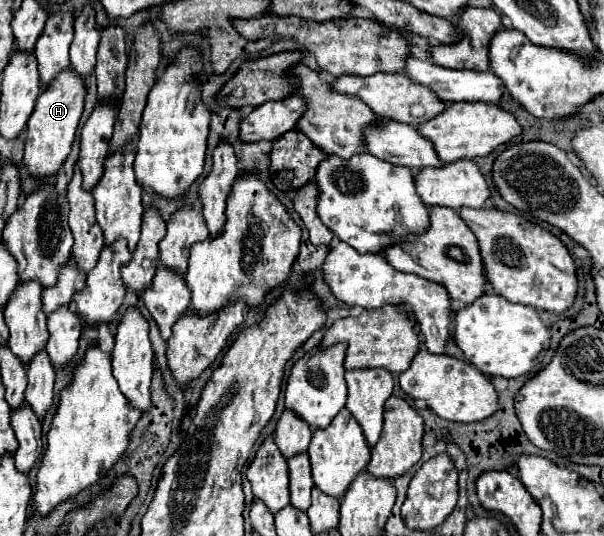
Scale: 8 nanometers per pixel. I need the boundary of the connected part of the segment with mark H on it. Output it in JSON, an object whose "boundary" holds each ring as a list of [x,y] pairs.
{"boundary":[[[71,69],[59,73],[55,81],[49,85],[49,89],[43,89],[43,93],[39,95],[35,111],[27,121],[27,139],[23,155],[23,165],[35,179],[45,181],[47,177],[57,175],[57,171],[69,157],[77,123],[83,113],[83,99],[85,99],[85,83]]]}

